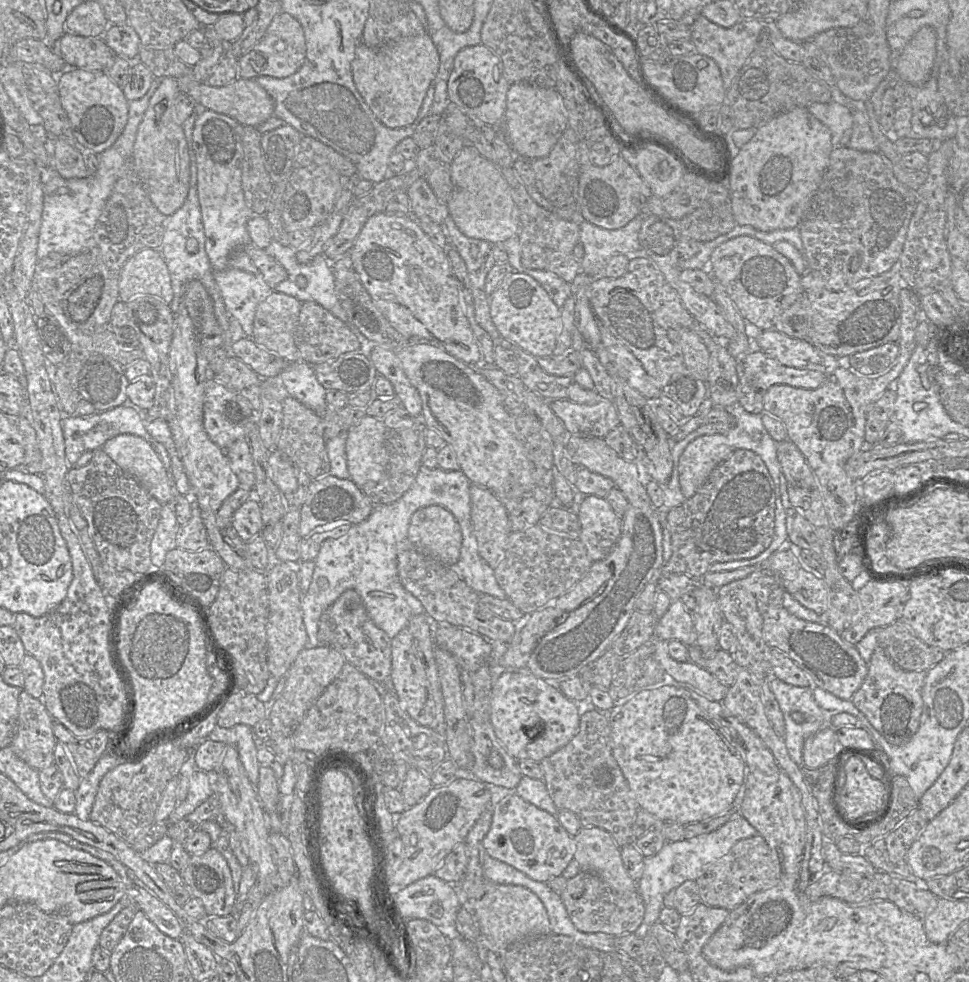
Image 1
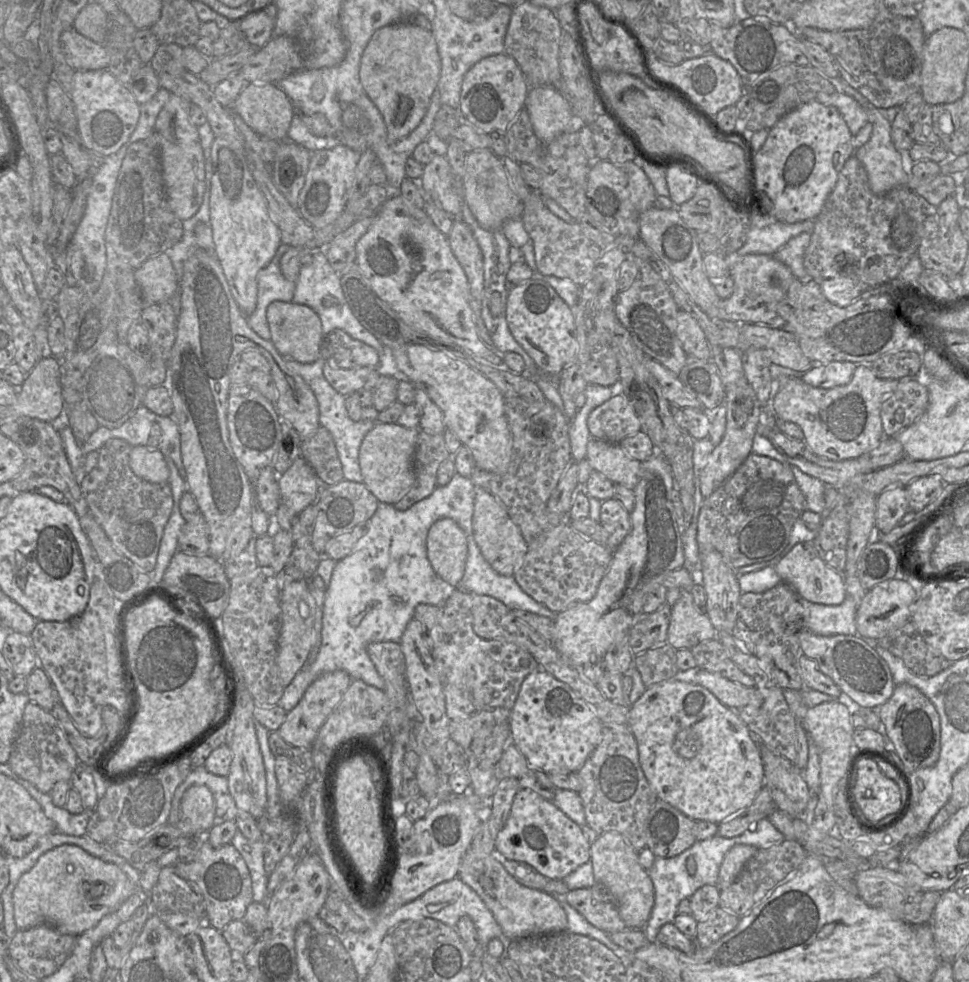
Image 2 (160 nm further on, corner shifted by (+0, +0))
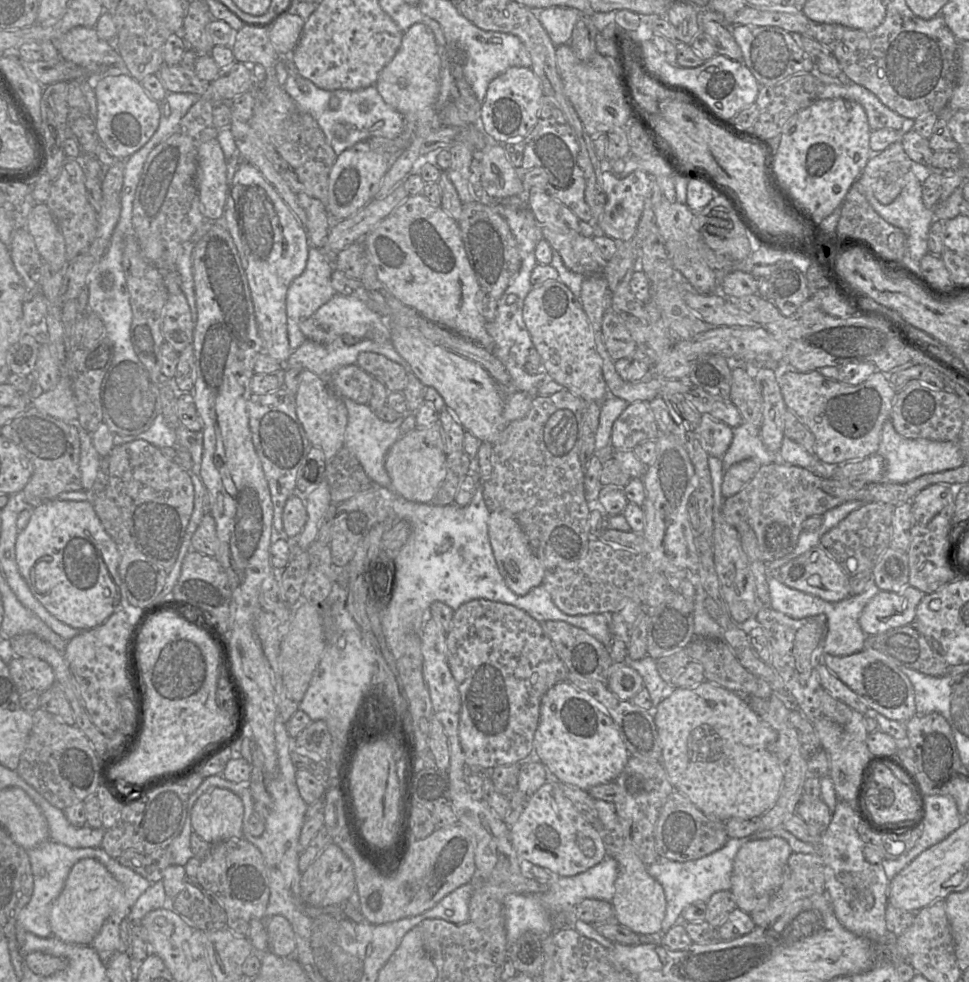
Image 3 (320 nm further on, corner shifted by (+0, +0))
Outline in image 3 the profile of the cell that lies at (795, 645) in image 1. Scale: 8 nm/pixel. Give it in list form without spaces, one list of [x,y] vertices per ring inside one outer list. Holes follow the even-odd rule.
[[[864,649],[846,656],[823,653],[822,663],[853,690],[868,707],[881,715],[906,723],[917,714],[912,683],[896,664],[890,663],[884,654],[872,649]]]

